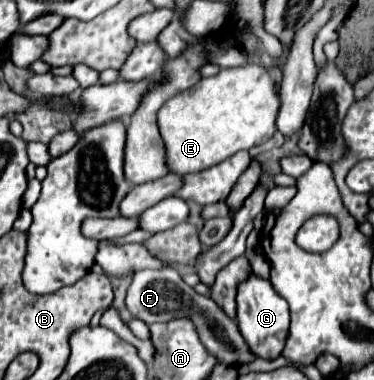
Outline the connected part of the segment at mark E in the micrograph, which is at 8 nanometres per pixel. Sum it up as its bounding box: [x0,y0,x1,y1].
[158,65,280,173]

